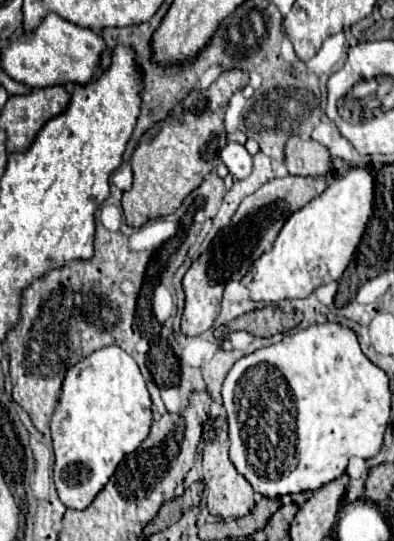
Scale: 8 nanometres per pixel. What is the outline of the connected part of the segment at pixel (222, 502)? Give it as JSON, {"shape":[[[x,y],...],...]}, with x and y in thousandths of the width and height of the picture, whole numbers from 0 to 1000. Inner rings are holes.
{"shape":[[[569,769],[553,773],[533,773],[518,784],[518,799],[513,799],[513,813],[518,813],[518,895],[523,895],[523,928],[528,928],[528,946],[541,954],[622,954],[647,935],[645,906],[635,893],[607,876],[594,865],[594,858],[579,847],[579,784]]]}

